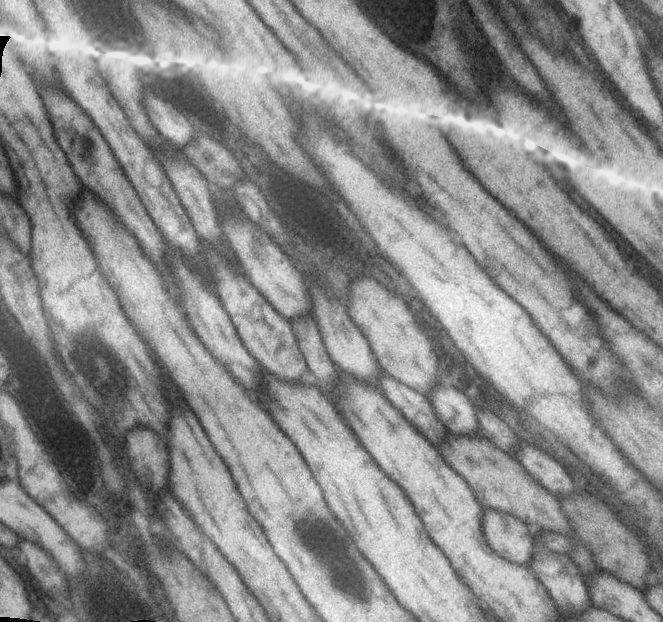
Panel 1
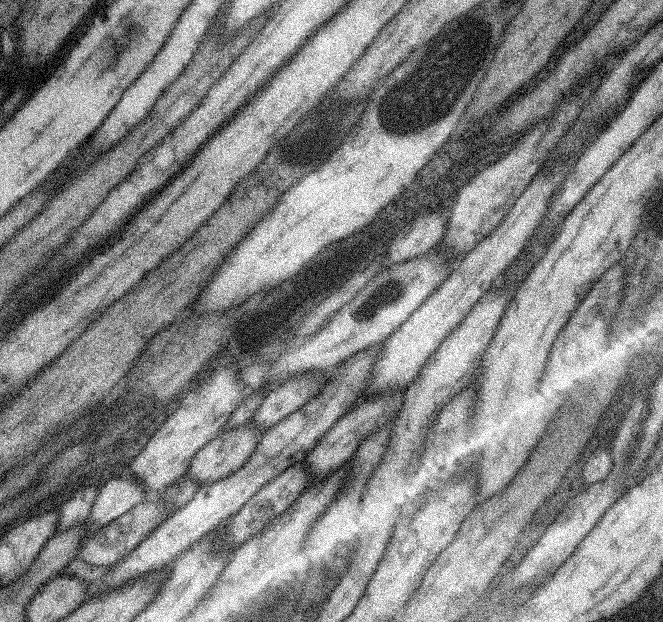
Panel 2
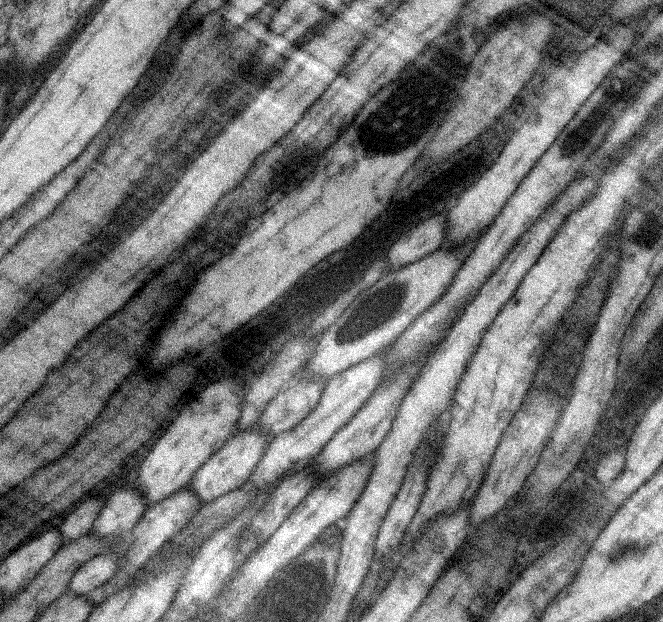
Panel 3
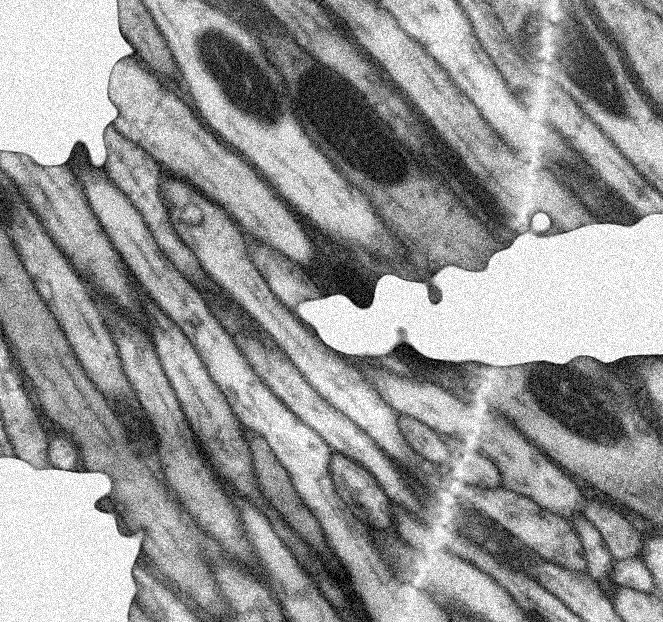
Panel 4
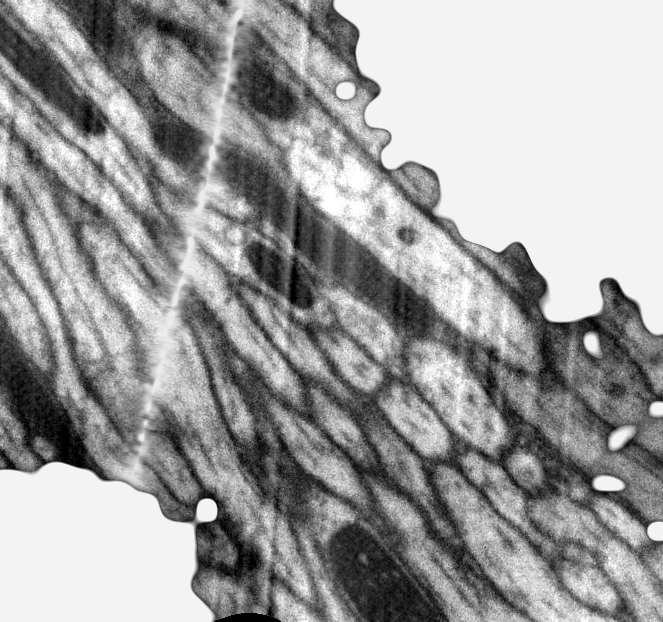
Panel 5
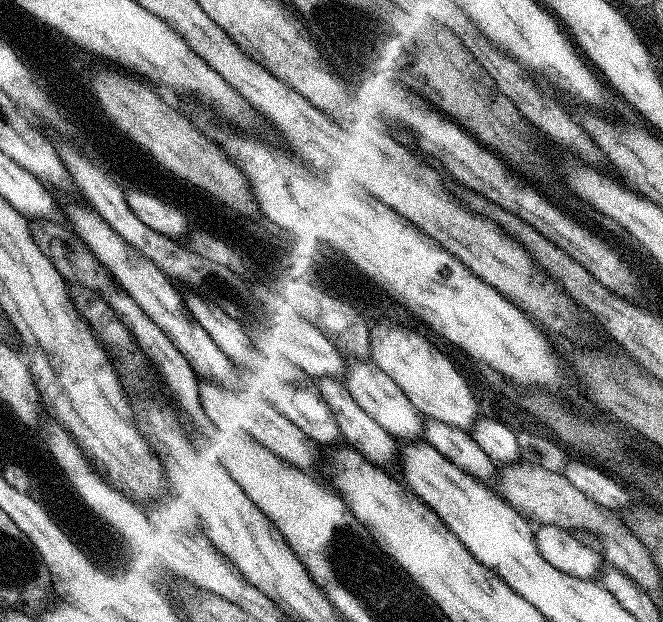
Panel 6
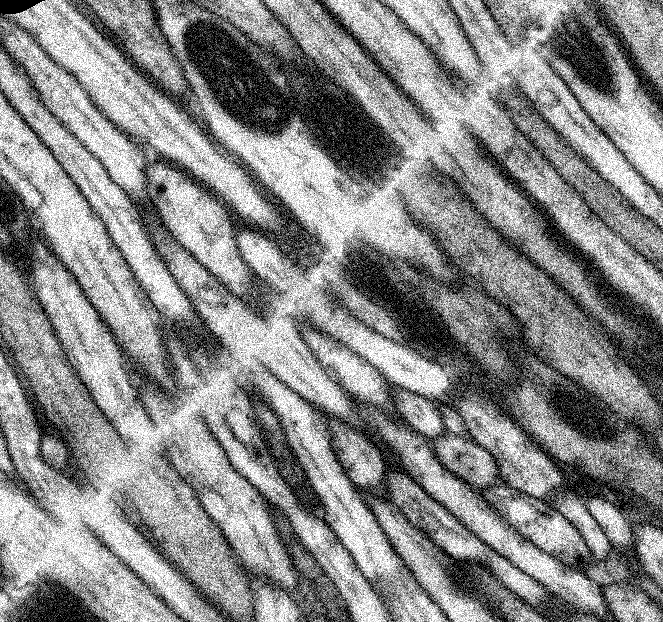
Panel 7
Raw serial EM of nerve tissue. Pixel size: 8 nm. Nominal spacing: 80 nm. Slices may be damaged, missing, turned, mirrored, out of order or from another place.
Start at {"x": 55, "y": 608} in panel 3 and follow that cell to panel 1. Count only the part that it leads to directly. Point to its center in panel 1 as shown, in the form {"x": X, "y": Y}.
{"x": 508, "y": 535}

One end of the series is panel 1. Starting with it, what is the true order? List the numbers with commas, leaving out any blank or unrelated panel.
1, 6, 5, 3, 2, 7, 4

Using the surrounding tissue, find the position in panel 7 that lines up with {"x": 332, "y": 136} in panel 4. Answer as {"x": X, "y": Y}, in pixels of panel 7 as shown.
{"x": 326, "y": 134}

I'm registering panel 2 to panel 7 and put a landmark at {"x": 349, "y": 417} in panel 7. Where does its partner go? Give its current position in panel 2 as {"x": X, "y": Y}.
{"x": 331, "y": 426}

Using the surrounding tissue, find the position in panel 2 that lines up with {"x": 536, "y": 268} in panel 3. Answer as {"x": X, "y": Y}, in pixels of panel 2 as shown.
{"x": 553, "y": 252}

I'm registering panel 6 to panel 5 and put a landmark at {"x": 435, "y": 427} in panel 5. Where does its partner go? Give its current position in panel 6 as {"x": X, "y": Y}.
{"x": 418, "y": 420}

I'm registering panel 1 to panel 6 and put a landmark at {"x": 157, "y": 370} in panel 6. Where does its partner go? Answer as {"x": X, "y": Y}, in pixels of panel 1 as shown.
{"x": 157, "y": 284}

